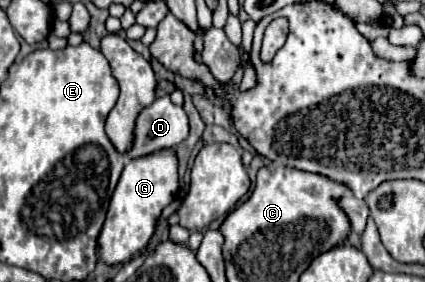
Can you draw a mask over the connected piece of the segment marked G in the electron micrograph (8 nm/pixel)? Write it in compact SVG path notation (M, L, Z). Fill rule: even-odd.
M171 149L167 153L153 153L151 157L139 157L123 167L121 181L117 183L105 223L97 237L97 253L107 265L121 265L131 261L151 239L161 211L173 201L173 193L179 189L177 157Z

